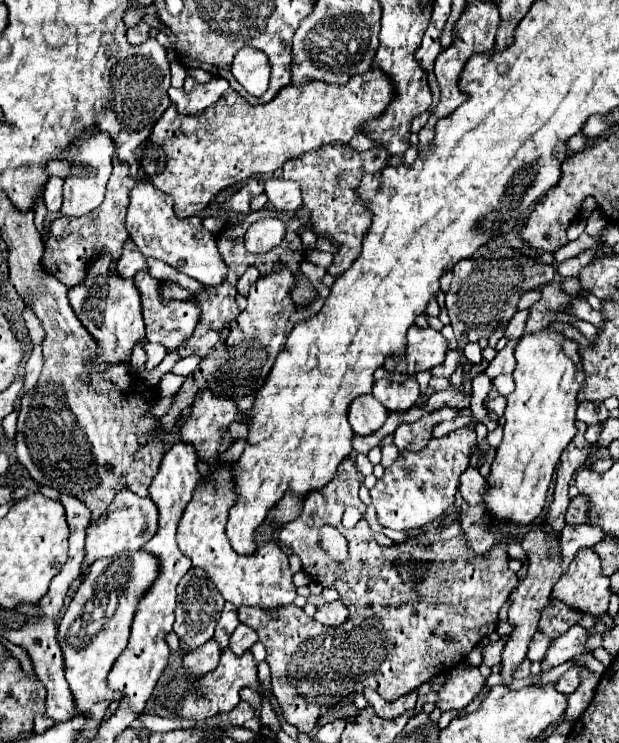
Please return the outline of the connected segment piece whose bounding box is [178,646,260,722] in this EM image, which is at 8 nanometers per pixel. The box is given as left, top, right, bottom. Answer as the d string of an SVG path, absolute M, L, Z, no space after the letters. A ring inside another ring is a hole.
M226 646L222 650L222 658L220 658L218 668L212 670L210 674L206 674L204 678L200 678L198 684L196 682L192 684L192 690L186 692L186 698L180 702L178 714L184 718L194 718L194 720L202 722L214 714L230 712L240 702L238 692L246 686L260 694L260 684L258 684L258 676L256 676L256 660L254 660L250 650L246 650L242 656L238 656L230 650L230 646Z

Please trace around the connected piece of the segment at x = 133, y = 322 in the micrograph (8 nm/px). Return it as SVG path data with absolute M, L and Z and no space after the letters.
M104 252L104 256L96 256L92 264L88 264L84 284L68 288L68 300L74 308L78 320L86 326L86 330L98 340L102 354L88 364L92 372L102 372L110 364L128 360L132 354L132 346L144 338L144 320L140 316L140 292L134 280L122 280L116 276L114 258Z

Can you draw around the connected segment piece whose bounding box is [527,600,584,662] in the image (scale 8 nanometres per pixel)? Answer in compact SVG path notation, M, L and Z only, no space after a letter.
M550 600L542 610L538 631L535 633L527 651L528 660L540 662L548 644L562 636L570 626L578 624L584 612L576 612L576 608L568 608L568 604L560 604L560 600Z

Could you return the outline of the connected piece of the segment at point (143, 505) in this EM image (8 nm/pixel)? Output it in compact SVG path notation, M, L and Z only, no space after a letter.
M120 490L112 500L108 512L100 520L90 522L86 530L86 556L82 568L90 566L94 560L102 556L114 556L120 554L122 550L140 550L156 534L156 524L158 512L156 504L152 504L150 498L140 498L130 490Z

